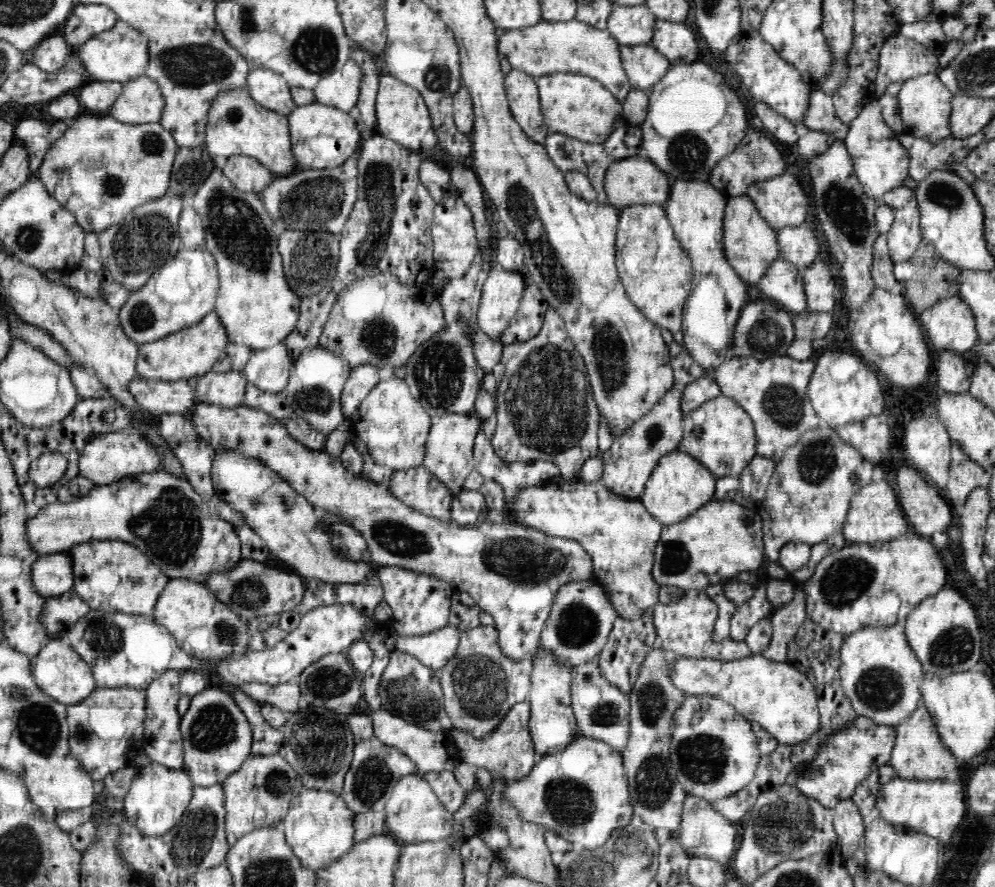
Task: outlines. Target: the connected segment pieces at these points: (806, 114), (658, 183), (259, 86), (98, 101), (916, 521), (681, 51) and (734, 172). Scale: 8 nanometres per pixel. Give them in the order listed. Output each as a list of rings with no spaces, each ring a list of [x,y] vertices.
[[[816,87],[807,101],[807,109],[803,112],[801,127],[810,131],[832,133],[836,139],[844,141],[849,125],[844,125],[835,117],[833,99]]]
[[[629,156],[609,163],[603,178],[608,204],[621,208],[630,205],[663,205],[671,190],[671,180],[647,157]]]
[[[250,66],[245,85],[250,97],[270,110],[288,116],[297,108],[286,79],[273,70]]]
[[[88,81],[82,86],[79,102],[92,114],[106,114],[123,92],[121,82]]]
[[[910,464],[898,468],[896,484],[901,509],[918,534],[932,536],[957,522],[955,509],[943,492],[926,483],[916,468],[910,468]]]
[[[657,19],[651,45],[673,64],[694,63],[698,54],[695,29],[685,23]]]
[[[748,130],[735,149],[711,167],[708,182],[710,182],[720,193],[729,197],[740,197],[746,194],[746,189],[753,182],[763,181],[779,174],[785,169],[784,157],[772,139],[760,136],[760,133]]]

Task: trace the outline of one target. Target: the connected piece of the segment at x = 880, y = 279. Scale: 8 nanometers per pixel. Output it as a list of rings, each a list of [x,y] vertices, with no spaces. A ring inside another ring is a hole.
[[[880,233],[874,241],[872,251],[872,278],[876,287],[890,291],[898,284],[893,273],[894,262],[887,248],[887,235]]]

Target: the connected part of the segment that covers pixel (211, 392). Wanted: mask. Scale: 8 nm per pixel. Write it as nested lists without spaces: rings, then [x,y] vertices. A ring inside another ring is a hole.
[[[210,372],[198,378],[194,386],[195,398],[200,403],[210,403],[233,409],[243,404],[248,384],[250,382],[244,373]]]

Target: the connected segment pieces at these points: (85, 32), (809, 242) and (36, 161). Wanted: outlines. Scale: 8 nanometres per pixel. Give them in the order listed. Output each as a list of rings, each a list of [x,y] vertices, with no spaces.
[[[77,4],[60,32],[74,49],[94,35],[110,30],[118,20],[116,12],[104,4]]]
[[[806,226],[781,228],[777,241],[781,258],[798,268],[810,266],[818,256],[818,240]]]
[[[40,119],[22,120],[15,127],[15,138],[23,142],[29,156],[29,169],[35,173],[42,164],[43,155],[63,135],[68,126],[68,121],[46,124]]]

